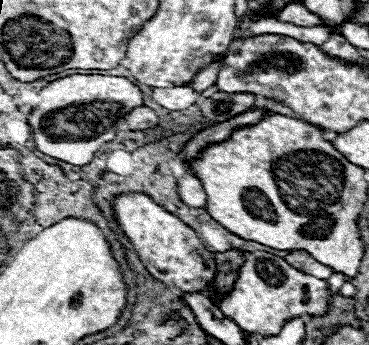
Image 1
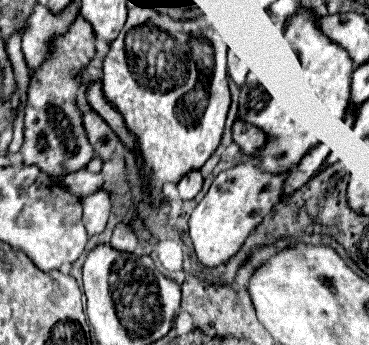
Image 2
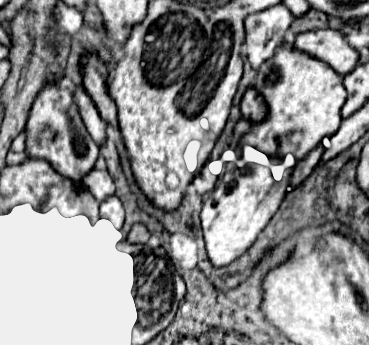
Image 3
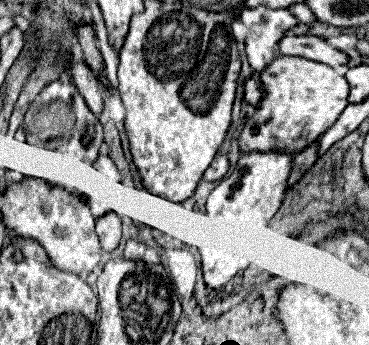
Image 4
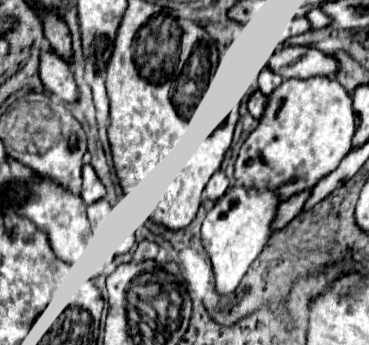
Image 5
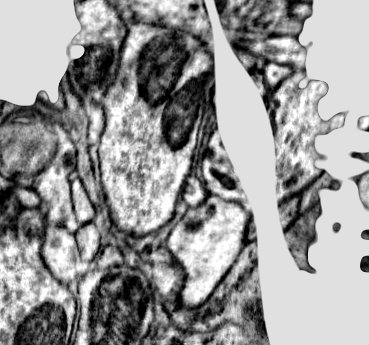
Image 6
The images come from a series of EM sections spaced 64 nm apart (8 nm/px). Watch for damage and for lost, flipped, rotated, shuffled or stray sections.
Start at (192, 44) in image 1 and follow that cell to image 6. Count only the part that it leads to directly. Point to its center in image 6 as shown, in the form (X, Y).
(61, 254)

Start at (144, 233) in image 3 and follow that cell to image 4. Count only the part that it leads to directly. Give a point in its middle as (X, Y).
(133, 251)

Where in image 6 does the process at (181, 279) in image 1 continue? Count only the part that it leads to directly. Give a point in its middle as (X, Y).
(208, 239)

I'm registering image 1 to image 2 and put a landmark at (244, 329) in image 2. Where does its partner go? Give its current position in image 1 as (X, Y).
(38, 211)

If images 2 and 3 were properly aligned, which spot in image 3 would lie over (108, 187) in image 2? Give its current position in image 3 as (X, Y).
(117, 182)

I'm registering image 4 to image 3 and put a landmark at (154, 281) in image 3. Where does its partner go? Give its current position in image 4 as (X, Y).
(152, 297)

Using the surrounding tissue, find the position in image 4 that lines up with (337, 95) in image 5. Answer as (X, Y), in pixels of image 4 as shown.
(330, 77)

